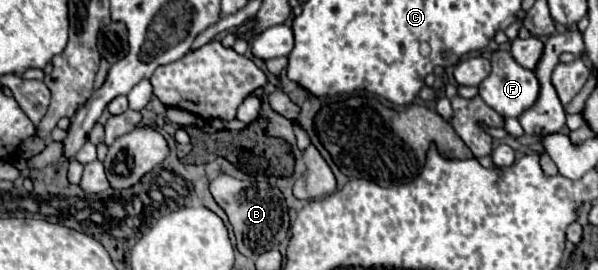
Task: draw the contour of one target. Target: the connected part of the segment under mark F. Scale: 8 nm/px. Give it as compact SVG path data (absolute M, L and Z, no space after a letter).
M497 50L491 54L491 74L479 84L479 96L485 100L501 116L517 118L523 110L527 110L539 96L539 82L535 74L523 66L519 66L507 50Z

